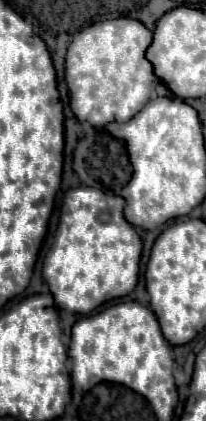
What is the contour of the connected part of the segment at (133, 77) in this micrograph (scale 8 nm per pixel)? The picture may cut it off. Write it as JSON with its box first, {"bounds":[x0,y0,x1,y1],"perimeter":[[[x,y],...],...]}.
{"bounds":[64,19,152,127],"perimeter":[[[108,19],[80,31],[68,47],[64,79],[70,89],[70,109],[80,123],[102,127],[134,117],[152,97],[152,65],[144,53],[152,33],[136,19]]]}

